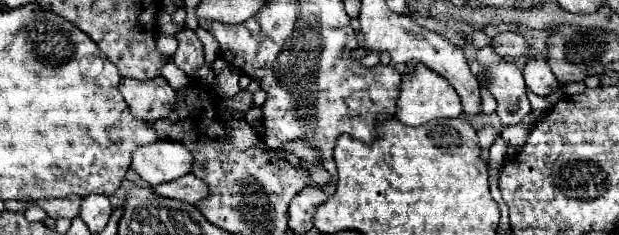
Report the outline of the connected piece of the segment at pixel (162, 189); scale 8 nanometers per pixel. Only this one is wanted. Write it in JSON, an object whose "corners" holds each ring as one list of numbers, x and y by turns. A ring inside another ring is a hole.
{"corners":[[186,174,174,182,152,186,152,190,158,192,158,196,174,198,174,200,190,202,190,204,198,204,202,198,208,196,208,186,194,174]]}

